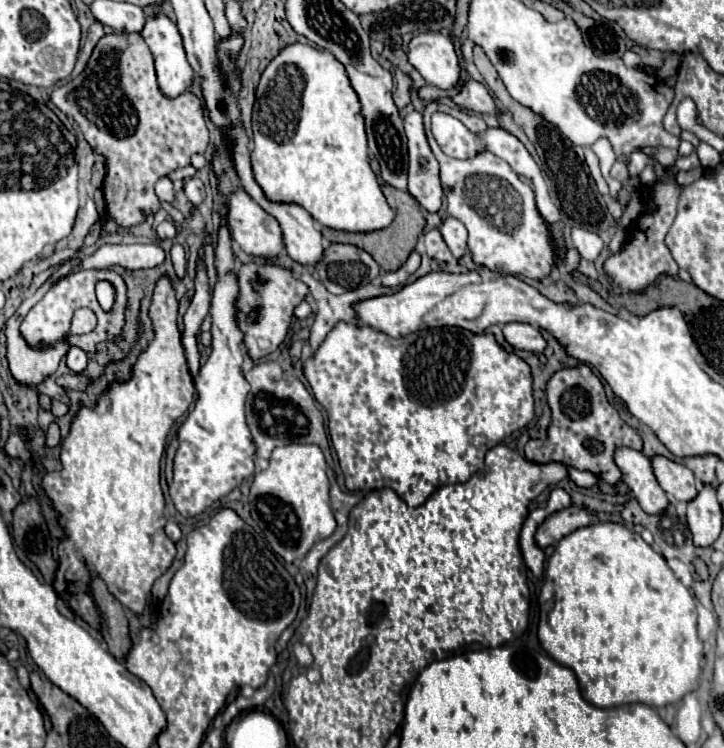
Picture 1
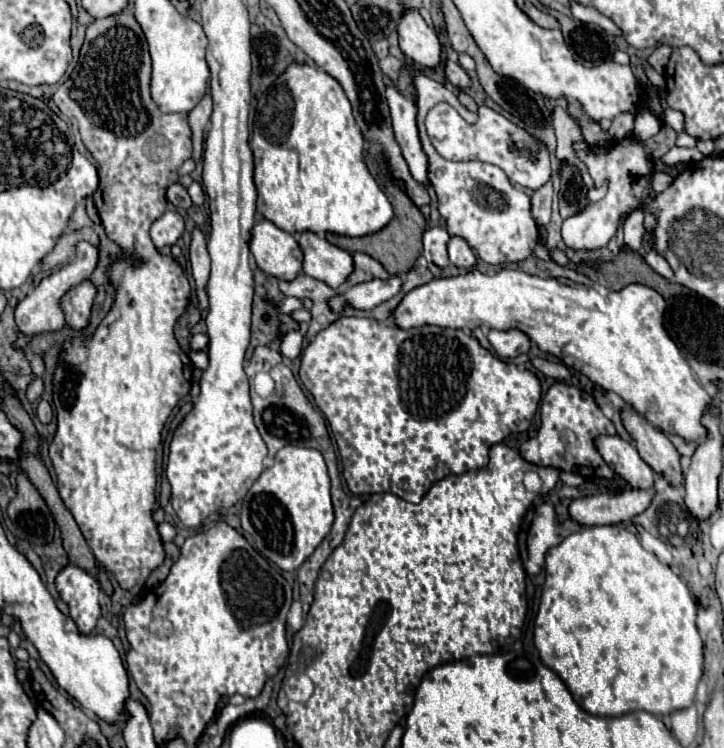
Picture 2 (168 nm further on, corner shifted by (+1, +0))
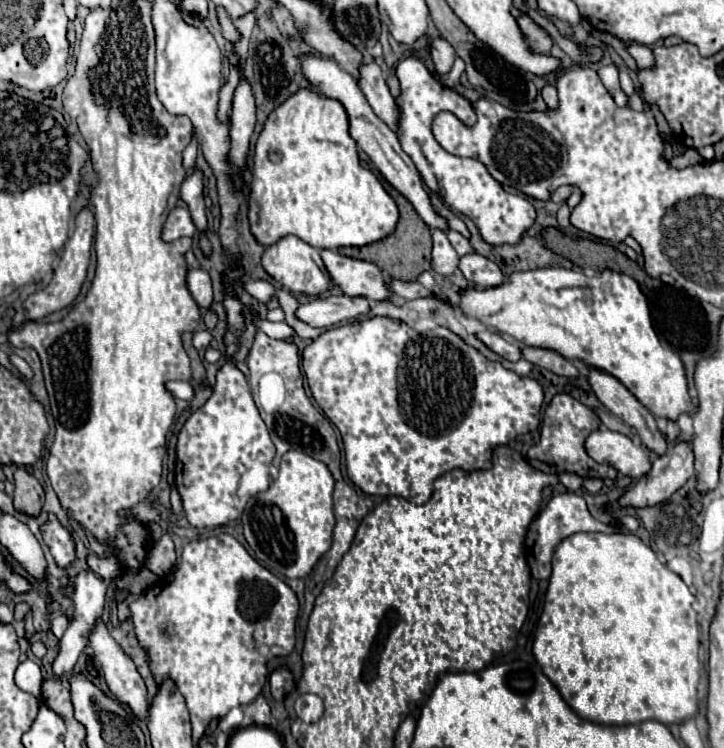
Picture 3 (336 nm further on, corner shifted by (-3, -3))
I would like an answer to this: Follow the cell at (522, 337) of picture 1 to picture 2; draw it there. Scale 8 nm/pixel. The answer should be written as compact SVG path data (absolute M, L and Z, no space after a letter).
M511 329L511 331L489 331L487 339L489 339L489 343L495 349L495 353L501 359L513 359L513 357L517 357L521 353L527 353L529 347L531 347L529 337L523 335L517 329Z

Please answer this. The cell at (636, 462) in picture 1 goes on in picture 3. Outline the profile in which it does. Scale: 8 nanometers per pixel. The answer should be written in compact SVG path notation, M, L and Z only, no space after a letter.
M599 428L591 432L585 448L595 462L611 464L615 470L633 480L641 480L651 470L651 460L647 452L619 432Z

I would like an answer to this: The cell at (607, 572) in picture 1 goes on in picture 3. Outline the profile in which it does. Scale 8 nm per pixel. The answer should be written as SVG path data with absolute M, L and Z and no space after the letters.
M615 532L615 534L573 534L565 538L553 554L553 574L549 578L549 588L545 596L545 608L539 619L534 644L533 654L545 672L545 676L557 686L563 700L585 720L609 726L621 724L639 724L643 720L657 720L663 724L679 724L685 718L691 718L697 712L697 684L699 684L699 626L695 618L695 610L691 604L695 596L689 592L687 584L671 572L665 564L661 564L655 552L643 544L637 536L629 532Z

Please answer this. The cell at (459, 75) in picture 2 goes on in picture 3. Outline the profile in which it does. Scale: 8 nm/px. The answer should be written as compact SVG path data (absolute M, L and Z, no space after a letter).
M431 38L431 54L433 54L433 62L435 62L435 68L439 74L447 74L453 68L455 50L447 40Z

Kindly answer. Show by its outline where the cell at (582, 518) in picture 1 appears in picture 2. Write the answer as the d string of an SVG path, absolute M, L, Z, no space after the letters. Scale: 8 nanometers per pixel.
M655 487L649 489L625 489L617 495L591 495L591 497L583 497L577 499L569 505L569 517L583 523L583 525L613 525L613 523L621 523L621 521L629 521L635 515L643 513L651 499L655 495Z

